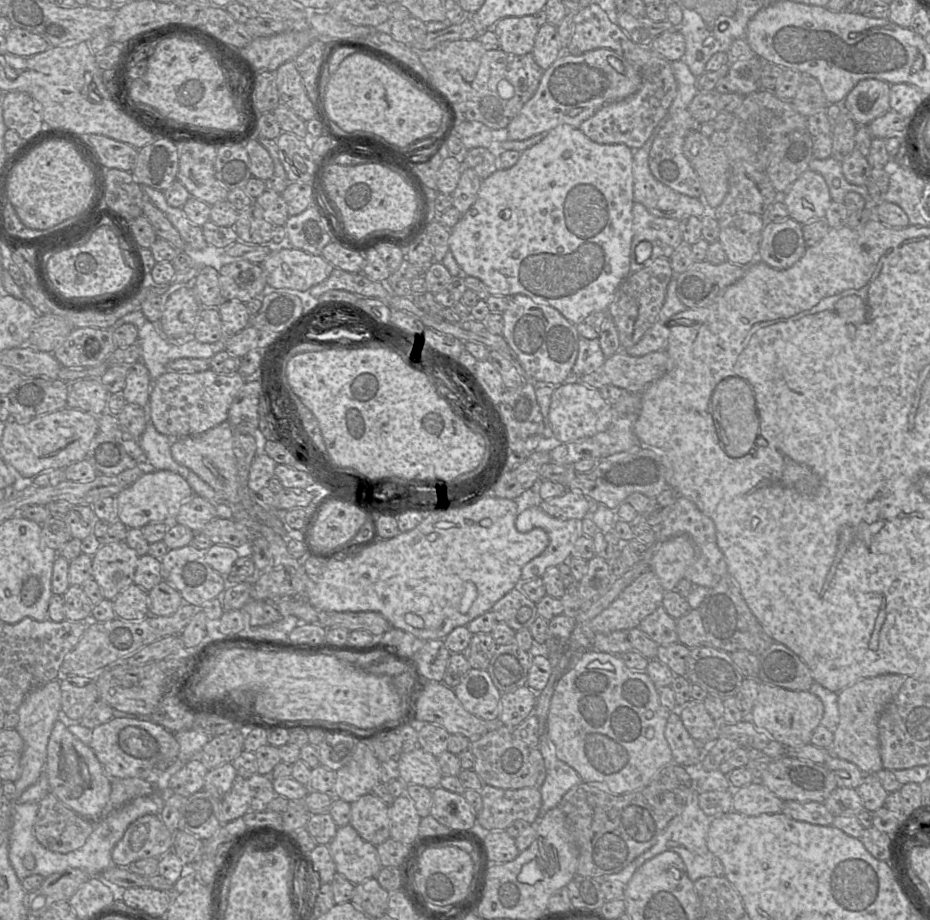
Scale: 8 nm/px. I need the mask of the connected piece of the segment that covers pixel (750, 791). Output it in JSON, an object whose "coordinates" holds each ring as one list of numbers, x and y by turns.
{"coordinates":[[761,781,732,790,732,810,747,816,780,813,783,803]]}

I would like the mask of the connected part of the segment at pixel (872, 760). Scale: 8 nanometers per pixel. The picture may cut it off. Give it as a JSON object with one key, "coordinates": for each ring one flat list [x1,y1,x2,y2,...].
{"coordinates":[[884,674,866,678,837,693,839,723,833,732,834,738,829,748,832,755,855,764,864,774,877,774,883,769,878,720,899,692,905,677,908,676]]}

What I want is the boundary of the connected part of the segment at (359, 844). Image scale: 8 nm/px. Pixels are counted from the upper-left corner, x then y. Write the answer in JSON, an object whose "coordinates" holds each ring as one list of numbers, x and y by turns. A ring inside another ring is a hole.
{"coordinates":[[349,824,337,828,328,847,336,872,355,885,375,878,383,868,376,846,364,841]]}

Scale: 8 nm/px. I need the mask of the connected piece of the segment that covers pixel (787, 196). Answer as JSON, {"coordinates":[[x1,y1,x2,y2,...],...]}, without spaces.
{"coordinates":[[806,170,779,198,784,202,789,217,800,224,823,219,832,202,823,176]]}

